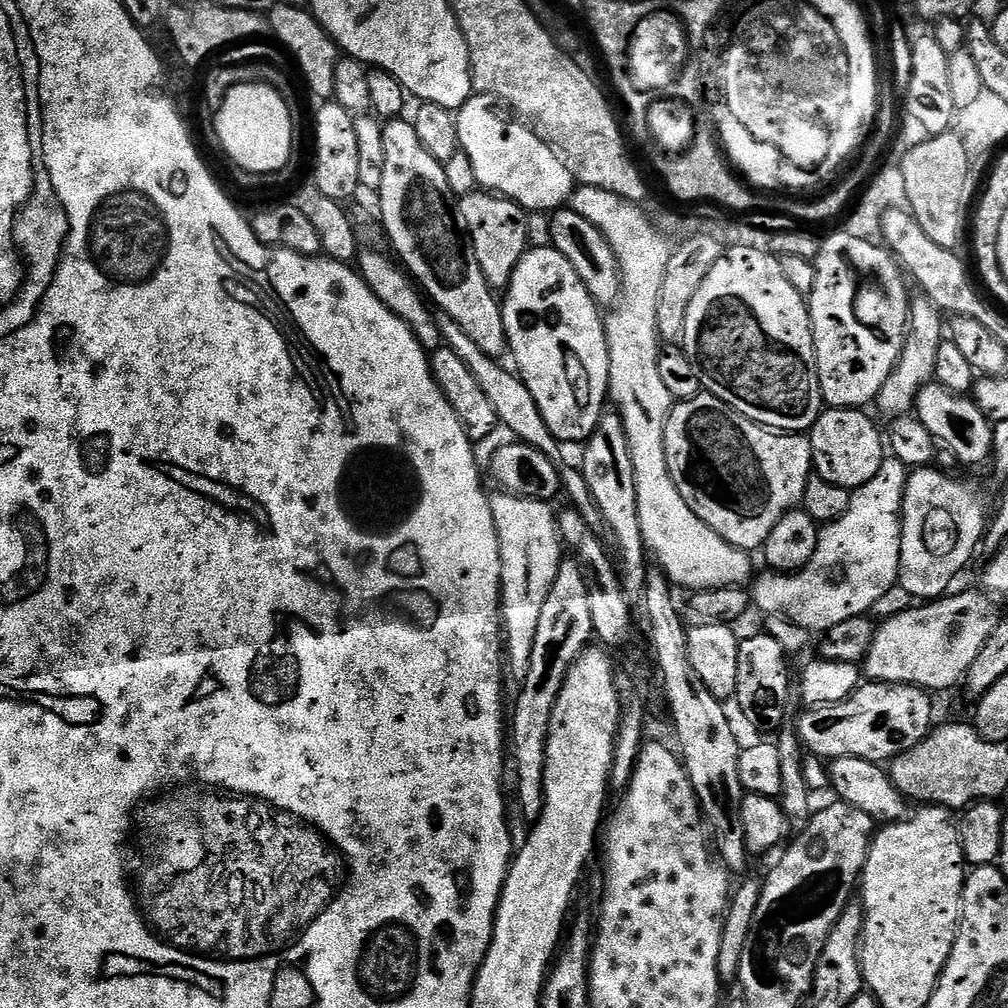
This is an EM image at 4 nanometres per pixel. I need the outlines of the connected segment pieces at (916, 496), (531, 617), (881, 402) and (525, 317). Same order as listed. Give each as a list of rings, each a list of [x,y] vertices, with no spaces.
[[[936,466],[917,468],[909,475],[904,491],[902,513],[902,550],[900,551],[899,584],[920,602],[931,602],[947,593],[956,575],[967,566],[981,547],[984,533],[990,523],[990,512],[984,509],[980,496],[968,484],[955,480],[956,476]]]
[[[496,494],[491,497],[492,513],[494,514],[494,526],[498,530],[498,542],[500,543],[500,561],[502,562],[502,578],[500,579],[500,615],[502,617],[502,632],[506,637],[506,668],[516,682],[523,682],[526,674],[530,670],[530,652],[534,650],[534,636],[538,634],[538,618],[542,615],[542,606],[546,606],[546,594],[550,594],[550,586],[554,586],[554,578],[560,569],[562,559],[562,541],[558,527],[558,516],[554,511],[553,505],[546,500],[527,500],[524,496],[510,496],[507,494]]]
[[[920,294],[911,301],[908,309],[908,336],[904,339],[904,349],[900,360],[890,370],[890,378],[882,382],[882,390],[875,398],[875,407],[880,407],[888,418],[909,415],[916,407],[916,396],[922,386],[933,383],[938,362],[938,346],[946,336],[946,320],[939,308]]]
[[[529,247],[518,262],[503,293],[502,311],[507,351],[510,356],[512,352],[513,358],[516,359],[516,364],[520,367],[518,375],[533,395],[550,434],[559,442],[566,440],[587,442],[605,411],[604,400],[606,404],[610,396],[608,390],[610,358],[601,309],[586,290],[582,278],[578,278],[574,266],[566,262],[566,258],[557,248]]]

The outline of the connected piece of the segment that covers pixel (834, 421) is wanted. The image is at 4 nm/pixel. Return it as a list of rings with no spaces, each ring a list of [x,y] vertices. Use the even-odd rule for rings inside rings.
[[[825,407],[820,417],[814,422],[810,429],[812,441],[812,467],[815,475],[826,478],[826,482],[834,482],[834,486],[842,486],[849,490],[861,488],[882,466],[886,459],[886,440],[882,435],[882,428],[879,428],[870,417],[867,411],[858,408],[829,408]]]

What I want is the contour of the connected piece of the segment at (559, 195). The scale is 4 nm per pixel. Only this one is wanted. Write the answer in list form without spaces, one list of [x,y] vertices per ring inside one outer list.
[[[473,94],[455,113],[458,142],[460,143],[459,151],[464,152],[466,158],[470,158],[470,166],[473,167],[476,175],[477,185],[493,194],[504,196],[507,200],[513,200],[515,204],[520,205],[529,213],[551,214],[557,208],[565,207],[574,191],[574,181],[570,170],[564,167],[564,163],[550,150],[550,146],[546,146],[539,140],[536,133],[527,124],[523,122],[511,124],[510,121],[504,120],[502,113],[492,109],[492,104],[494,105],[493,97]]]

